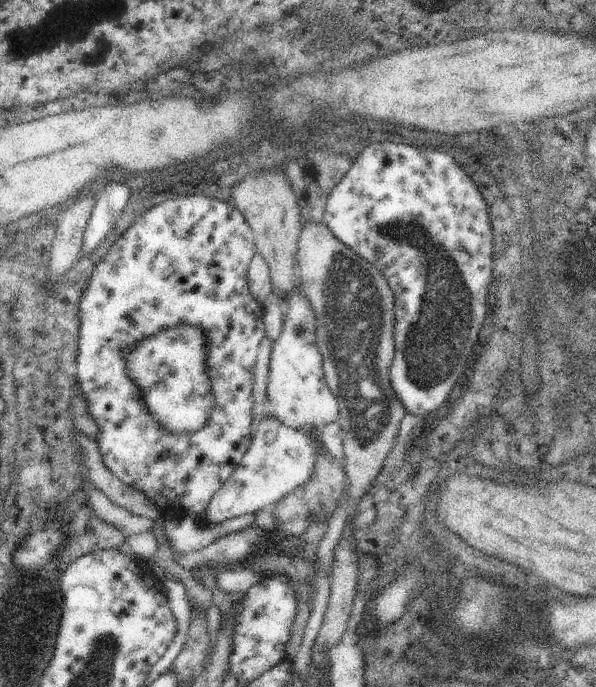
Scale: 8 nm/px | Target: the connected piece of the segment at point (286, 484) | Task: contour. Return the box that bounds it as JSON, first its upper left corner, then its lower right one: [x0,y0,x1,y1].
[205,410,328,526]

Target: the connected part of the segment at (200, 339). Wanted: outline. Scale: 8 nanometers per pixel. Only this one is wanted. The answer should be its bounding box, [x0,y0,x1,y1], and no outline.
[125,324,215,434]

